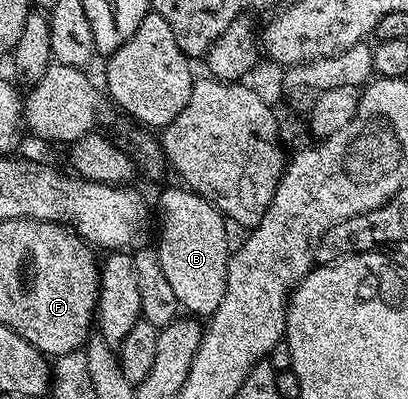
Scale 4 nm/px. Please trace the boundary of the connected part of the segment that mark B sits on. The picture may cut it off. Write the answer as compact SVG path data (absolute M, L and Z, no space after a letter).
M169 187L159 197L157 221L161 223L161 235L157 250L160 263L167 283L174 289L178 304L192 316L210 317L226 294L231 252L228 224L213 202L187 187L179 187Z

